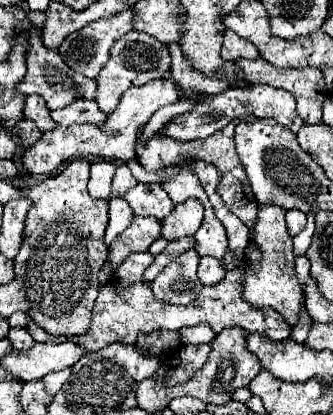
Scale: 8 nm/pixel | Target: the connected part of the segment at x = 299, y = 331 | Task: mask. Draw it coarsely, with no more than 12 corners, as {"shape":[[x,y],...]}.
{"shape":[[300,316],[300,324],[294,326],[292,338],[298,344],[306,340],[310,330],[308,318]]}

